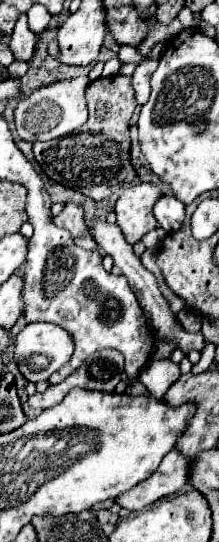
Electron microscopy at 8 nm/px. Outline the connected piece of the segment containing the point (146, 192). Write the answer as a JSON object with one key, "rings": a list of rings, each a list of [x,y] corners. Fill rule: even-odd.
{"rings":[[[137,183],[127,187],[115,203],[117,225],[121,227],[127,243],[137,243],[145,233],[157,227],[153,217],[153,201],[163,193],[155,183]]]}

